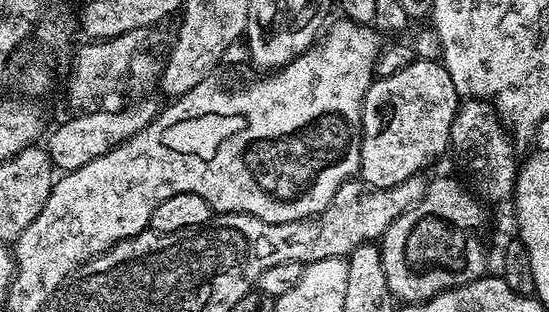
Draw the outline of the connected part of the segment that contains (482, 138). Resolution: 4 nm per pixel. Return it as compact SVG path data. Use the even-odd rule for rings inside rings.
M469 99L460 104L452 120L449 146L467 173L468 184L476 196L505 202L512 198L519 168L515 159L516 148L496 110L488 102Z

